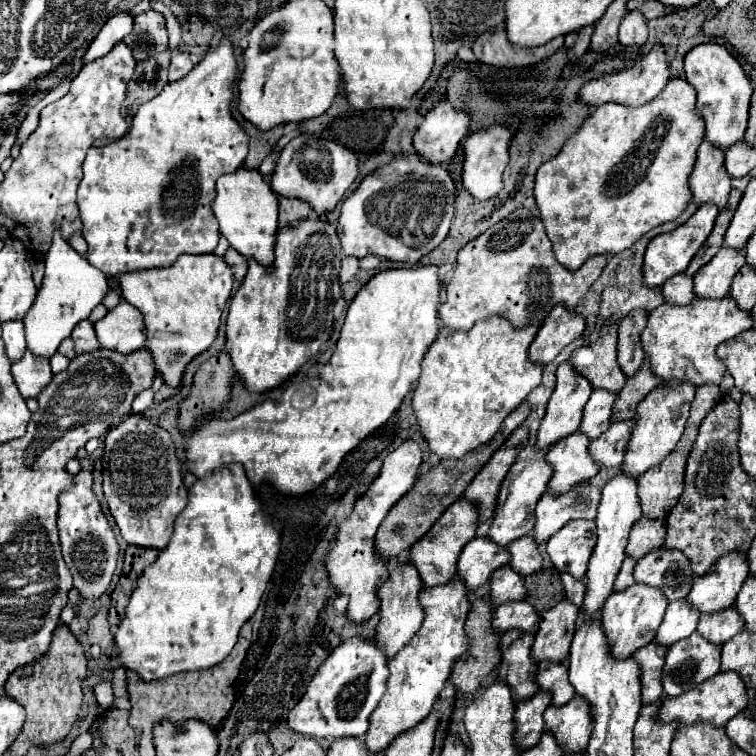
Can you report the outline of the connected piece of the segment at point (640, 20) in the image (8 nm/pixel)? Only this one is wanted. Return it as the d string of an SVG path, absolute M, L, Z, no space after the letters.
M628 12L622 18L620 24L620 44L624 46L632 46L638 44L642 46L648 38L648 26L644 20L644 14L636 14L636 12Z

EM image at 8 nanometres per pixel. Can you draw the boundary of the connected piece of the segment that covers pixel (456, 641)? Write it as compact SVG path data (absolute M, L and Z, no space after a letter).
M460 578L444 586L424 588L420 592L420 604L424 608L424 622L416 636L388 662L388 682L384 698L380 700L378 708L372 712L370 728L364 738L368 752L376 754L386 750L394 738L398 738L408 728L414 728L422 718L426 718L436 702L438 694L442 692L452 664L466 652L468 640L464 636L464 620L468 614L468 596L466 586Z

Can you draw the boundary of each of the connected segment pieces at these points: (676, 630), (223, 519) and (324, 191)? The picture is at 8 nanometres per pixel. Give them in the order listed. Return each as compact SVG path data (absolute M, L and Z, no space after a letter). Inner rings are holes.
M684 600L670 602L654 642L660 646L672 646L682 638L688 638L696 630L698 618L700 618L700 612L696 612L688 602Z
M230 464L230 466L224 466L224 468L216 470L216 472L200 478L192 488L188 488L188 506L176 518L172 540L160 552L158 560L152 566L148 566L142 572L142 576L138 578L138 586L136 586L136 590L130 596L130 604L126 606L126 616L120 622L118 630L114 632L114 640L116 640L116 646L118 646L118 658L110 662L110 668L124 666L124 668L136 670L142 680L158 680L158 678L166 678L166 676L172 676L172 674L178 674L178 672L204 670L204 668L212 668L212 666L220 664L230 654L230 650L234 648L242 624L256 612L256 608L260 604L260 598L262 598L262 592L266 590L268 580L270 580L270 576L274 572L274 566L276 566L276 560L278 560L278 552L280 552L280 532L274 528L272 518L268 518L268 512L266 512L266 506L262 504L262 500L254 494L252 482L248 480L244 466Z
M300 134L284 146L274 170L272 190L278 196L302 198L310 202L316 214L324 214L334 210L334 206L342 200L342 196L356 180L356 176L358 176L358 158L352 150L332 140L324 140L312 134Z

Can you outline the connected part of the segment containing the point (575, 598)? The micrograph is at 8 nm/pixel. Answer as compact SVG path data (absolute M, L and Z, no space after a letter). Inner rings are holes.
M562 574L562 584L564 584L564 590L566 590L566 600L570 600L574 606L582 606L582 598L584 598L584 582L582 580L576 580L572 578L570 574Z

